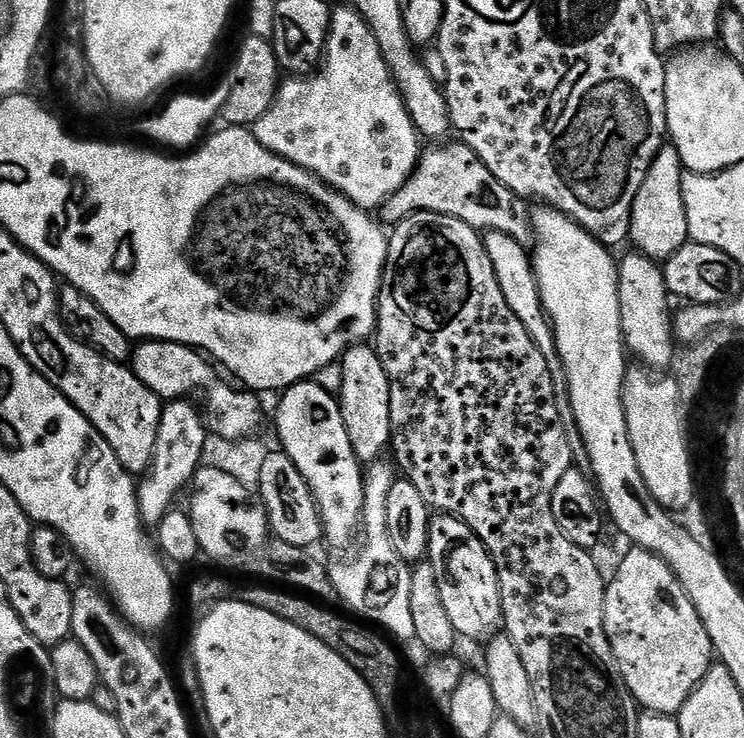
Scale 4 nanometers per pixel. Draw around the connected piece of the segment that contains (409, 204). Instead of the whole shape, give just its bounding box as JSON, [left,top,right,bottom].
[379,142,534,245]

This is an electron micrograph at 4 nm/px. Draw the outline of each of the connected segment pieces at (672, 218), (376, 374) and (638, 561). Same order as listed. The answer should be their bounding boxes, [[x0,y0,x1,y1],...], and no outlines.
[[628,146,690,262],[338,342,392,466],[604,546,714,716]]

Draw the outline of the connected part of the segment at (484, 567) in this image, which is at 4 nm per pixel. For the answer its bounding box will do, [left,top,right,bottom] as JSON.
[426,515,504,642]

